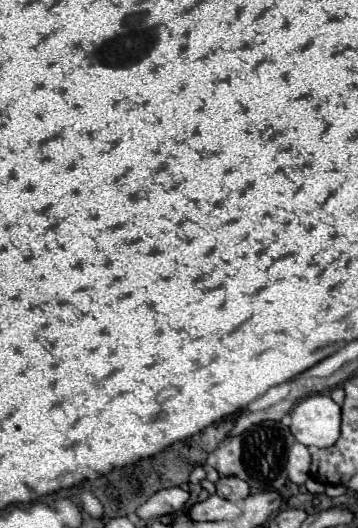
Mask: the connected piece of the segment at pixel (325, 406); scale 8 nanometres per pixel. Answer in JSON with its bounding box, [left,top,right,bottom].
[290,394,340,448]

